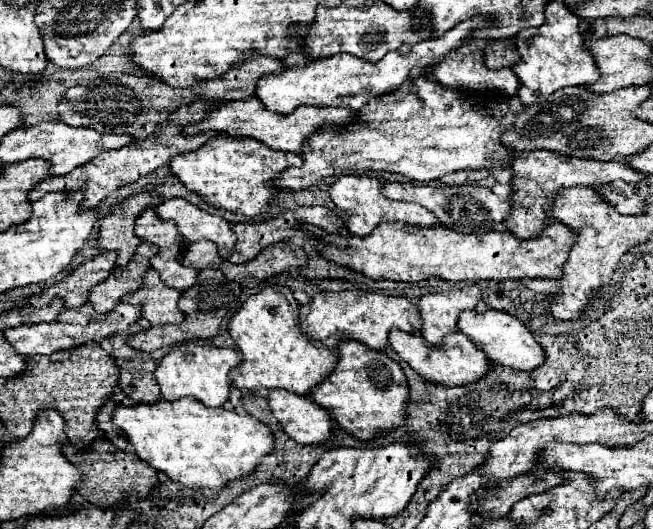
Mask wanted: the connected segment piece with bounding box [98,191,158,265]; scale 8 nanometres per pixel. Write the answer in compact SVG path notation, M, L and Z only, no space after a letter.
M150 191L132 195L122 205L112 207L110 215L100 221L98 247L106 251L116 251L116 265L128 265L132 253L136 253L142 239L134 233L134 223L146 211L146 207L156 203L156 199L156 193L152 197Z

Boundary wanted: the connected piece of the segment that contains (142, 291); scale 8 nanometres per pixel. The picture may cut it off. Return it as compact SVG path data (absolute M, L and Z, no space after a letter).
M148 269L142 279L142 287L136 293L124 295L122 301L130 305L142 307L142 317L150 321L150 325L166 325L166 323L182 323L184 313L178 309L180 291L170 289L160 277L156 269Z

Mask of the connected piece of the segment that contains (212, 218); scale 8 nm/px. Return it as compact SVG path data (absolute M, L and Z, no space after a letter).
M180 197L160 203L156 211L160 213L162 219L172 219L186 241L200 241L200 239L214 241L218 245L220 257L224 259L228 259L228 255L234 251L236 237L232 225L220 215L210 215L204 209Z

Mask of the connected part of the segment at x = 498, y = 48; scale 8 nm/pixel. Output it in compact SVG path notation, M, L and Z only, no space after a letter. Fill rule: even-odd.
M494 41L494 43L486 49L484 61L486 61L486 67L488 67L488 69L494 69L494 71L496 71L496 69L512 67L514 63L518 63L518 61L520 61L520 55L518 55L514 49L506 47L502 41Z

